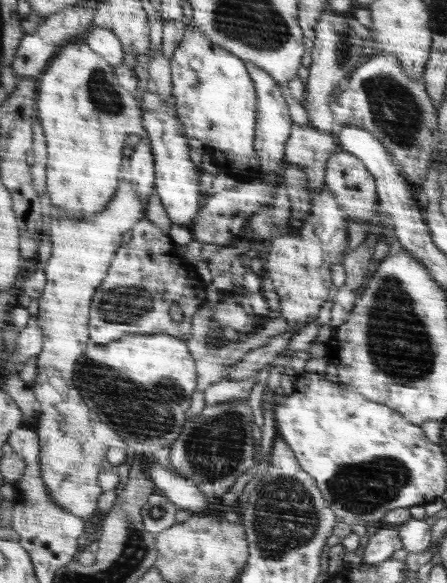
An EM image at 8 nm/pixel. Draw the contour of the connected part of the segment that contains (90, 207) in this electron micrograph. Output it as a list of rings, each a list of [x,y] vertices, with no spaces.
[[[70,42],[61,47],[39,79],[38,120],[48,140],[46,192],[50,194],[51,204],[74,218],[88,218],[100,214],[118,192],[116,188],[119,188],[119,184],[116,178],[120,176],[122,148],[126,136],[144,136],[144,114],[140,112],[134,96],[118,84],[116,68],[84,42]]]

